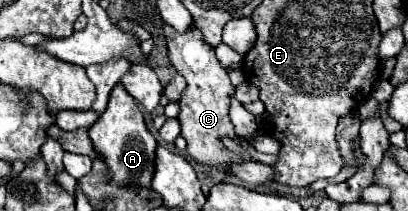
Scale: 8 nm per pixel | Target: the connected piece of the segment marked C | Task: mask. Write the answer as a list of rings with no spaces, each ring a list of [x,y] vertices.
[[[163,25],[163,31],[165,31],[165,37],[167,37],[169,61],[187,79],[187,89],[183,91],[183,95],[179,99],[181,111],[179,111],[179,117],[177,117],[179,123],[181,123],[181,137],[187,141],[187,153],[201,165],[213,165],[219,171],[223,171],[225,175],[233,175],[233,173],[229,173],[231,165],[243,163],[243,161],[255,161],[249,155],[237,155],[237,153],[229,151],[221,141],[223,137],[243,141],[235,133],[235,127],[229,119],[229,107],[231,107],[235,87],[229,81],[227,71],[219,65],[211,45],[207,45],[203,41],[203,37],[197,29],[187,31],[187,35],[179,35],[177,31],[171,31],[171,27]]]

